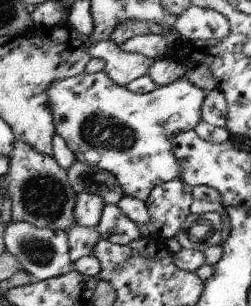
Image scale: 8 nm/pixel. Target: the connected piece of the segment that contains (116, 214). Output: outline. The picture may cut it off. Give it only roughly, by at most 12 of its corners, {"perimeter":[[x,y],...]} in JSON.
{"perimeter":[[107,204],[96,228],[103,239],[127,245],[141,239],[136,222]]}

